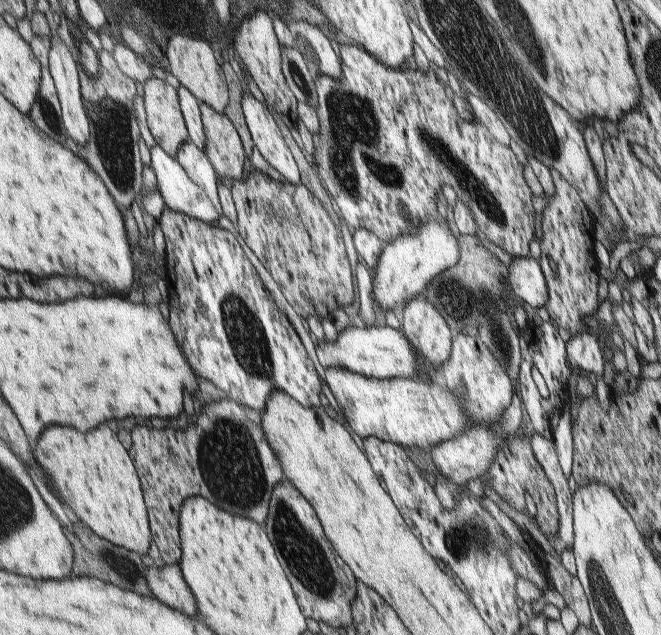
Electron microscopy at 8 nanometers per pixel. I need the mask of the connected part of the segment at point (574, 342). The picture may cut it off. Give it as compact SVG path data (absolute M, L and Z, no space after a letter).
M588 328L586 332L578 332L574 338L567 339L568 366L573 377L578 374L602 376L606 357L598 347L598 337Z

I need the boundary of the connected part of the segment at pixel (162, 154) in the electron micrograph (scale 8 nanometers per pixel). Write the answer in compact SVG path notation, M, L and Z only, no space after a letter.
M153 148L152 168L158 174L159 191L167 210L186 212L190 216L206 220L211 225L221 218L222 212L214 204L205 188L196 184L177 158L170 156L164 148Z

